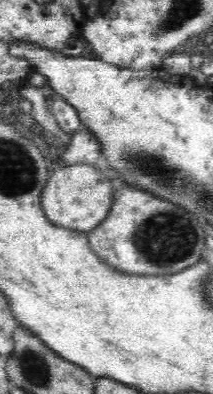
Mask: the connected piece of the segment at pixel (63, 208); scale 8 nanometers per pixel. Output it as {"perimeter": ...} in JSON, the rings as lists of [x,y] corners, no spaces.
{"perimeter":[[[65,166],[53,171],[41,192],[41,209],[45,219],[59,229],[88,233],[105,220],[113,192],[105,174],[90,166]]]}

